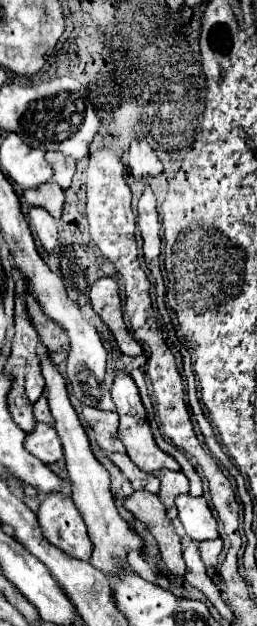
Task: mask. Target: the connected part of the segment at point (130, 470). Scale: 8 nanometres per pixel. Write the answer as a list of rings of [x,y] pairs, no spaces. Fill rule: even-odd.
[[[111,453],[109,459],[125,473],[125,477],[131,481],[133,489],[145,489],[149,493],[159,493],[159,479],[151,473],[143,473],[127,455]]]

